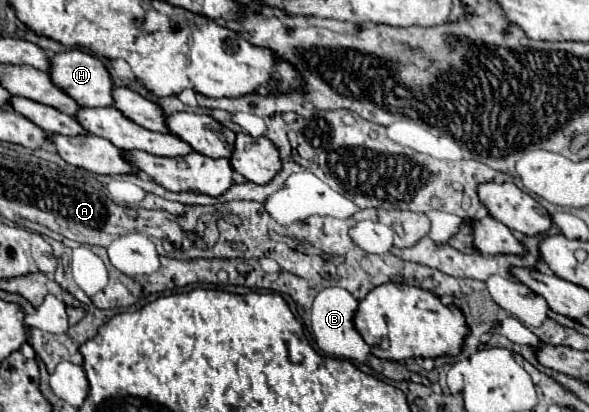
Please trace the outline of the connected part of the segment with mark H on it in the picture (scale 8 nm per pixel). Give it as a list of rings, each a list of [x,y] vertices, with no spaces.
[[[79,48],[63,52],[63,54],[55,54],[51,58],[51,78],[57,86],[61,86],[71,98],[75,98],[81,106],[113,106],[113,98],[111,98],[111,90],[113,90],[113,80],[111,74],[107,70],[107,66],[93,54],[83,52]]]

